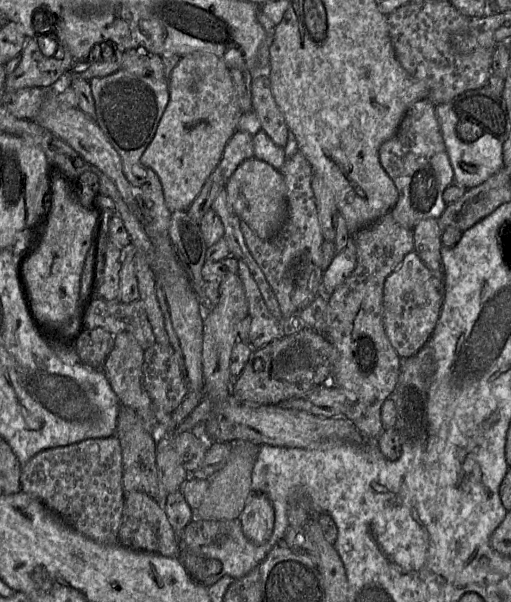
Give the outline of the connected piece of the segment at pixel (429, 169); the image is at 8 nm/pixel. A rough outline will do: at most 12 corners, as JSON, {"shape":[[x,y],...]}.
{"shape":[[421,99],[379,159],[411,230],[438,220],[454,170],[435,105]]}

